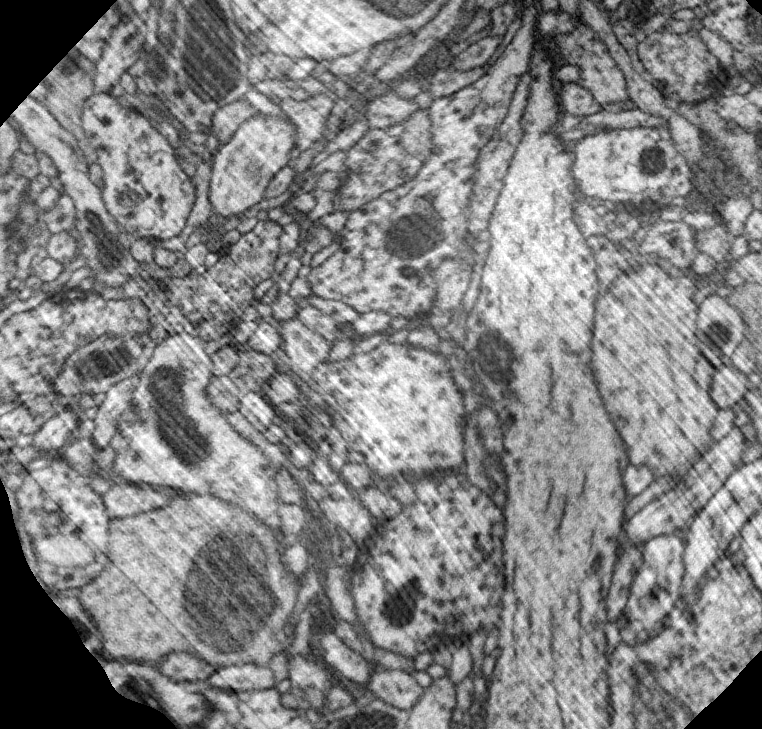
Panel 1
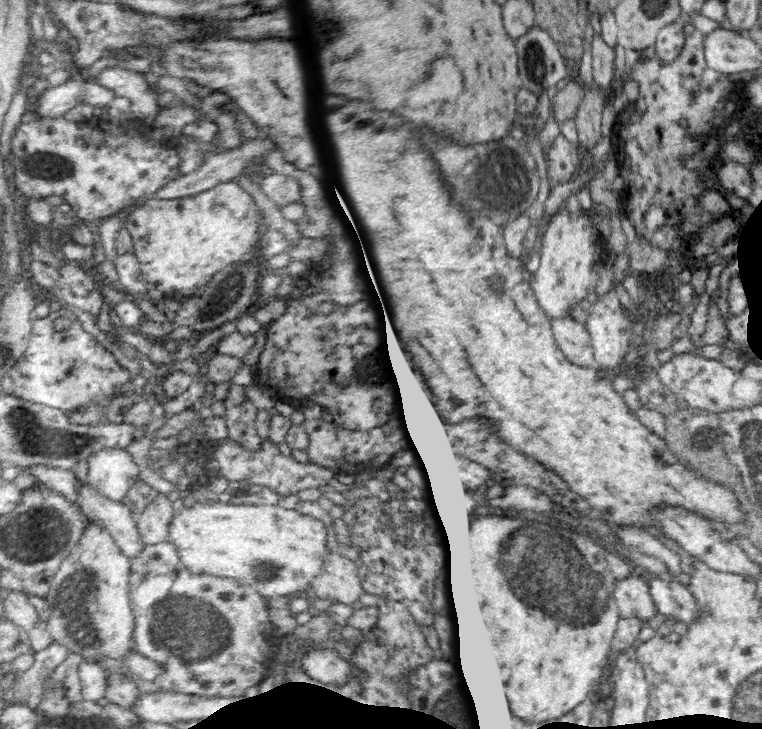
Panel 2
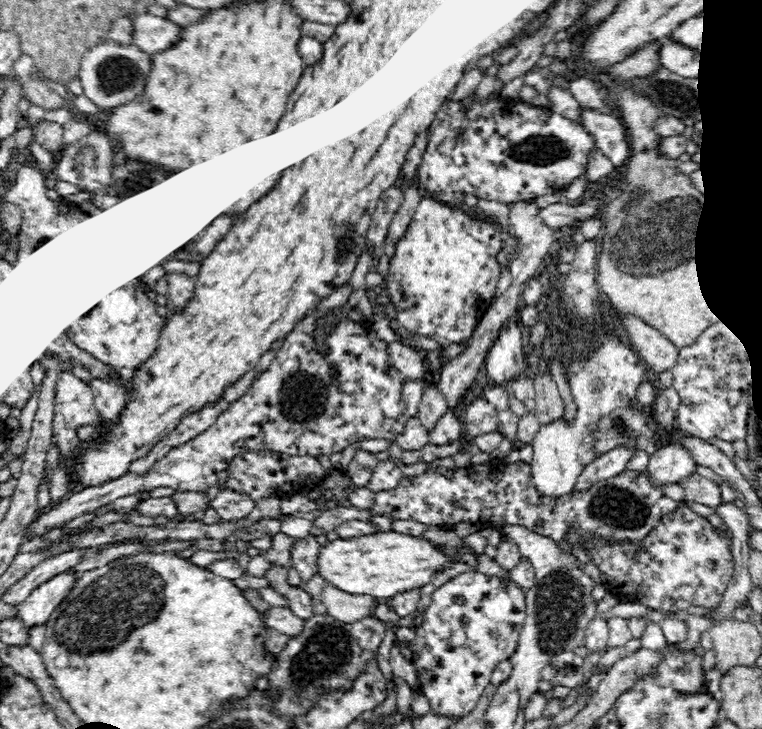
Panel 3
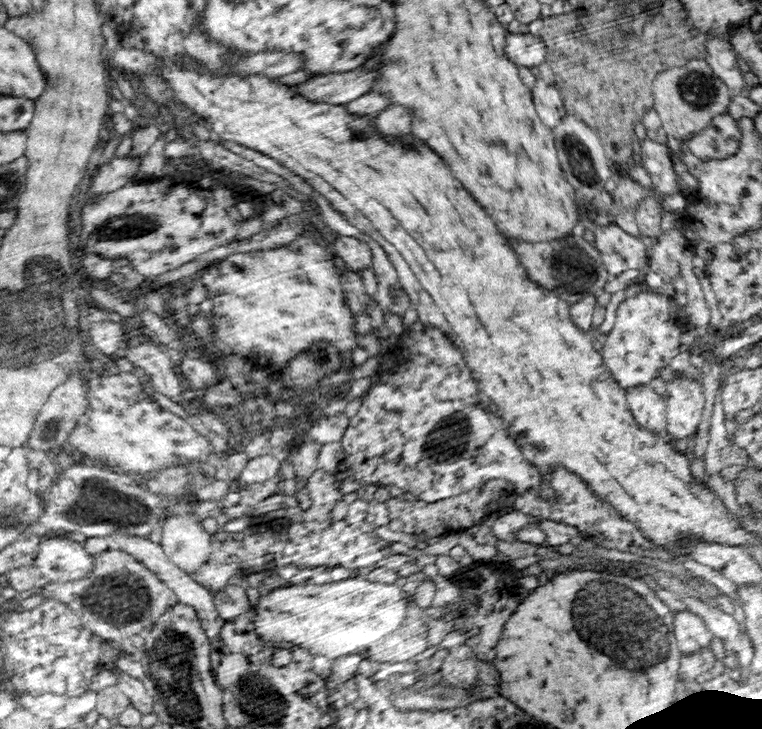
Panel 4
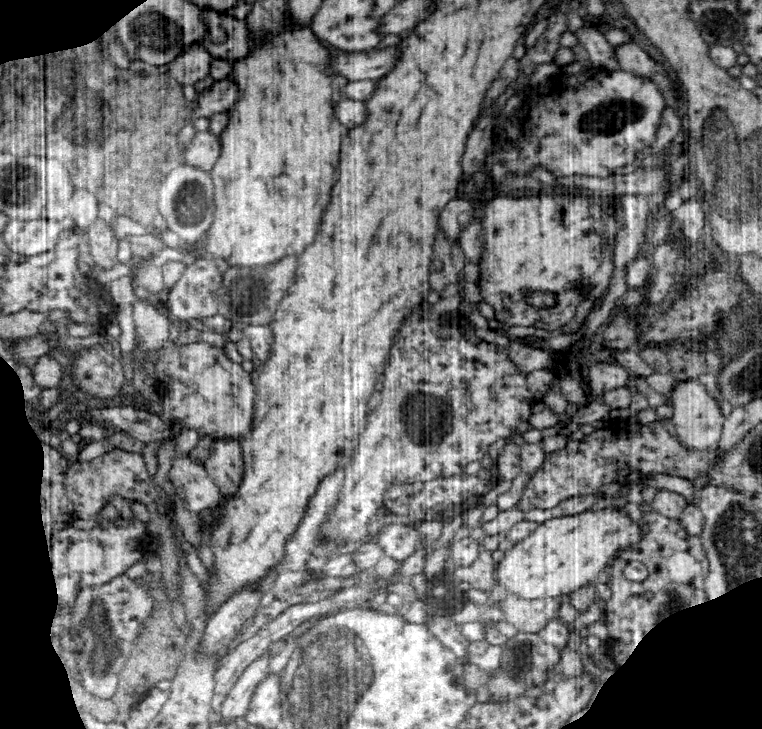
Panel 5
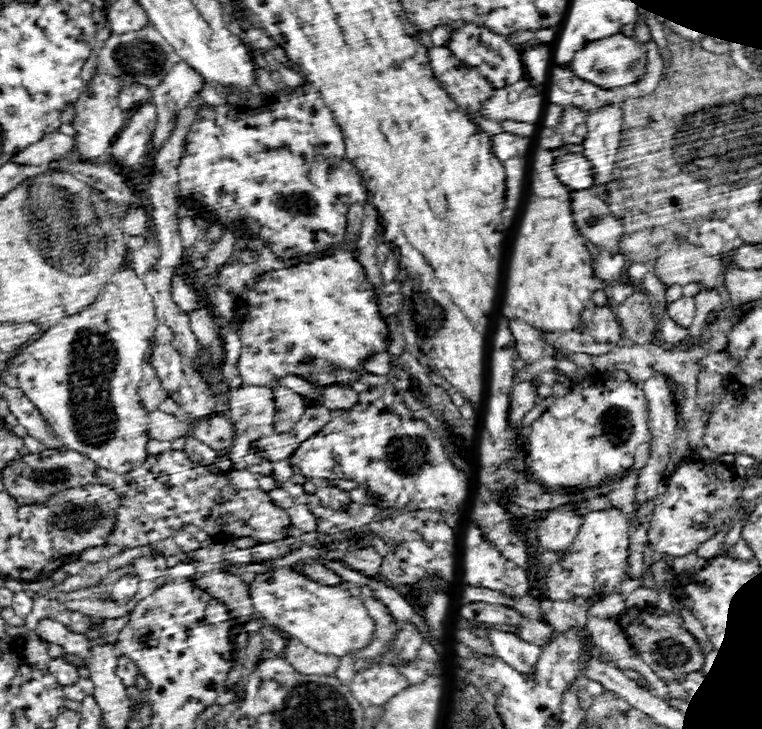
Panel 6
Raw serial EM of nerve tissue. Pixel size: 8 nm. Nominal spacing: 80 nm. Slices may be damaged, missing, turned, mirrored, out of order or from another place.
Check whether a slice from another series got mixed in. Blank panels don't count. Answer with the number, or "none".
none

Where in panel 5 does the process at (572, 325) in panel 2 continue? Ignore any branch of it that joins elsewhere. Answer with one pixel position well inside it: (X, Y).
(224, 465)

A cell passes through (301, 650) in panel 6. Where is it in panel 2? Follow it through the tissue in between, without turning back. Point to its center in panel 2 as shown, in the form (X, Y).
(341, 581)

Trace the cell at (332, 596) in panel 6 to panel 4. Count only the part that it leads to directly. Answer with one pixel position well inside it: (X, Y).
(343, 618)

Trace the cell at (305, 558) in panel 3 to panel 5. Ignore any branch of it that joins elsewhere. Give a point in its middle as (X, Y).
(480, 575)

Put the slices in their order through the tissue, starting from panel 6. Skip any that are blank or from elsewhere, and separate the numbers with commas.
6, 1, 3, 5, 4, 2

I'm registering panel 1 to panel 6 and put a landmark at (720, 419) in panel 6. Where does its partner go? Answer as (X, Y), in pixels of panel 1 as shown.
(741, 127)

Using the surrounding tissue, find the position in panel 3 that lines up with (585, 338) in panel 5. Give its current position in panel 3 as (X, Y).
(471, 361)

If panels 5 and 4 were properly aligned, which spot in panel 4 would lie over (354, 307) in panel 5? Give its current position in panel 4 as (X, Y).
(488, 319)

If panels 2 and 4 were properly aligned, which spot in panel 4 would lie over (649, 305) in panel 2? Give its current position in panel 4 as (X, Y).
(729, 367)

